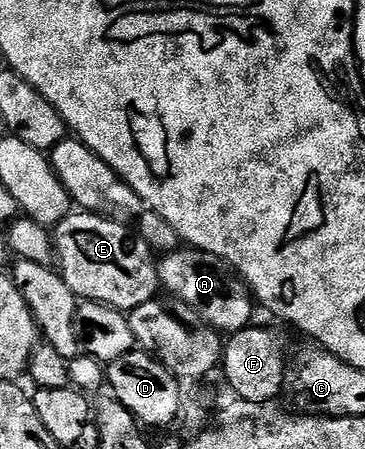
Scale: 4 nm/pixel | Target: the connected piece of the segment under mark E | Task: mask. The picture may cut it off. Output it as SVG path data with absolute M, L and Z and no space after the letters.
M72 212L65 220L55 225L53 237L57 269L76 298L85 302L100 302L115 310L130 312L141 304L152 301L158 295L155 293L160 293L157 255L130 225L103 218L100 214Z

